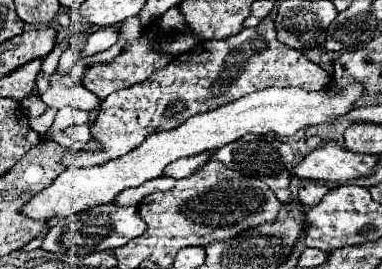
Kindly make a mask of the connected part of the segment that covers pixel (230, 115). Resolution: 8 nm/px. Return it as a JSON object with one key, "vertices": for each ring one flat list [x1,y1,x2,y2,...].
{"vertices":[[357,83,349,85,341,95,337,95,333,91,309,93,305,89,293,89,293,87,261,89,261,93,251,93,249,97,241,97,239,101,223,105,221,109,213,109,209,113,199,113,197,117,191,117,189,121,181,123,175,129,153,133,137,149,129,151,123,157,107,161,105,165,87,167,87,169,65,169,65,173,61,173,47,189,43,189,23,207,23,213,31,219,53,219,59,215,69,217,69,215,85,211,93,205,109,203,123,189,137,187,149,179,161,177,163,169,181,157,191,157,191,155,199,155,199,153,205,153,211,149,221,149,227,143,237,141,239,137,243,137,247,133,295,135,303,127,317,125,323,121,333,121,353,109,353,101,361,95,361,91,363,91,363,87]]}

